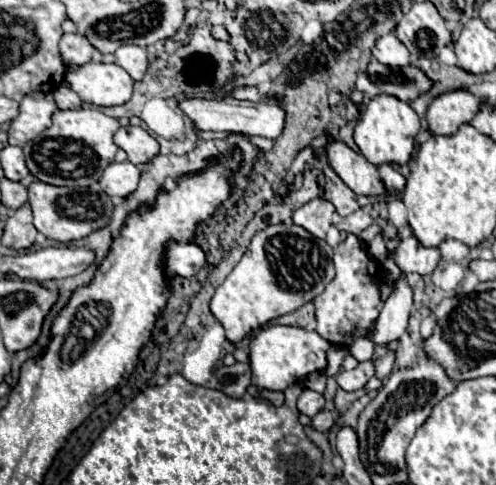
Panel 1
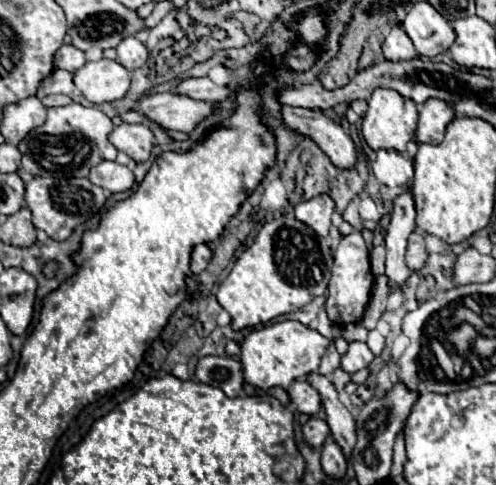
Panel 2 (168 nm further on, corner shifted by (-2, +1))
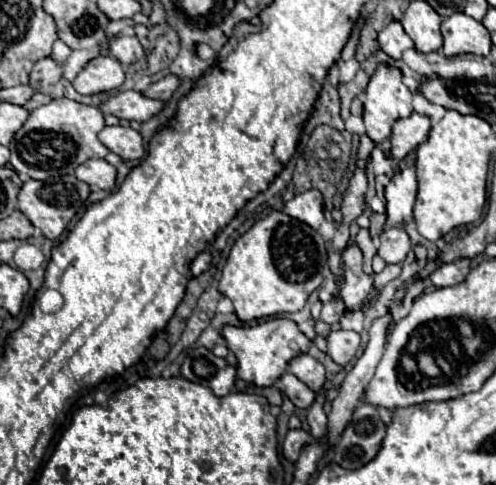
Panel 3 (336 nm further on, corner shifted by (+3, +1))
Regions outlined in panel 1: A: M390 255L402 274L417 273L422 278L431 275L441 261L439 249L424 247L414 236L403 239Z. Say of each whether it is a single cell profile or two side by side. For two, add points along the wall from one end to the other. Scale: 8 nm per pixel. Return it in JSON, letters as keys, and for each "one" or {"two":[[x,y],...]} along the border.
{"A":"one"}

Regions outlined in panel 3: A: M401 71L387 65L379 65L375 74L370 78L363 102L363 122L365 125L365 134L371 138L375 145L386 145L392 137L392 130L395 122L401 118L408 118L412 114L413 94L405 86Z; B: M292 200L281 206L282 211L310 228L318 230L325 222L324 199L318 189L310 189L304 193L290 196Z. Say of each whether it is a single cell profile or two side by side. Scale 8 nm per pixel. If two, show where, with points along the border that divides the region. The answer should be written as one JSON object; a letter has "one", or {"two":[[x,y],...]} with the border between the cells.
{"A":"one","B":"one"}

